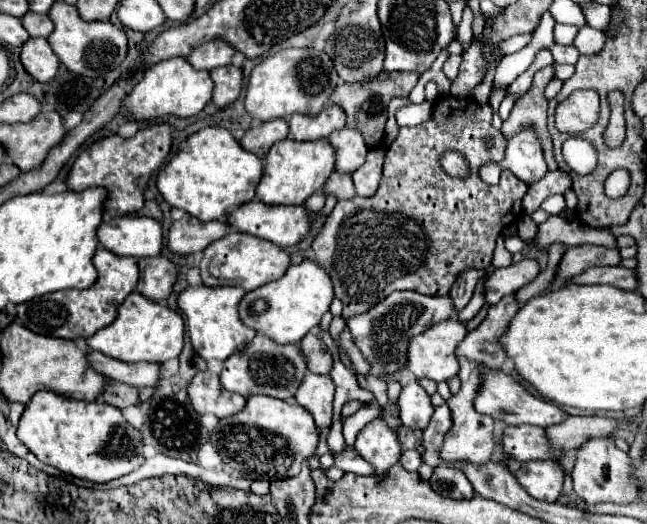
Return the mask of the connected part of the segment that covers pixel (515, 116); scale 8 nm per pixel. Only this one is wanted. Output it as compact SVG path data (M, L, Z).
M547 66L543 70L539 70L533 78L531 88L515 102L509 120L503 126L503 136L509 140L515 134L519 134L525 128L533 128L541 148L545 150L545 160L549 170L557 170L557 160L553 156L553 140L551 134L547 132L547 98L545 98L545 86L551 82L551 78L555 76L555 68Z

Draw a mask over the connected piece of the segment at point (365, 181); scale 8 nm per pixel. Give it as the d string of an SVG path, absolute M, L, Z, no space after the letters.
M385 148L369 150L365 164L359 166L359 168L353 172L355 190L357 190L359 196L371 196L371 194L377 192L377 186L379 186L379 180L381 180L383 158L385 158Z

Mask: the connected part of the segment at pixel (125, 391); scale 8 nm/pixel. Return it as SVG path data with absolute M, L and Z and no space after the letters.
M111 382L105 388L103 396L105 396L105 402L107 404L111 404L111 406L115 406L119 410L129 408L129 406L135 406L135 404L141 402L139 400L139 390L133 388L133 386L127 386L123 382Z

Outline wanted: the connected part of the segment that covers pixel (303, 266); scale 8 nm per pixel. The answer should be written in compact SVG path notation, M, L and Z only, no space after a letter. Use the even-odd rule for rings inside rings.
M307 258L301 264L291 264L279 280L269 282L259 290L247 292L243 302L239 304L239 316L249 328L265 334L273 342L299 344L311 328L319 326L333 298L335 294L331 278L323 270L323 266Z

